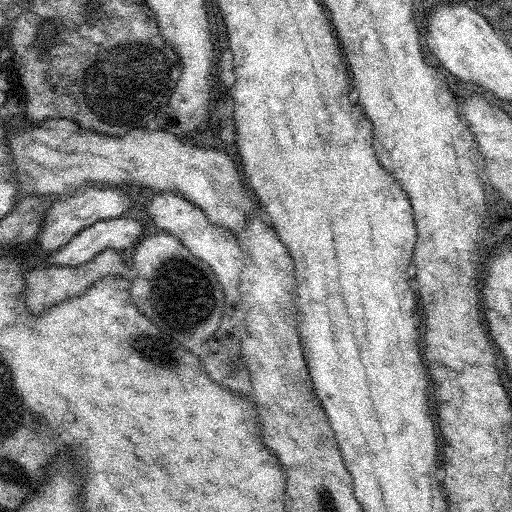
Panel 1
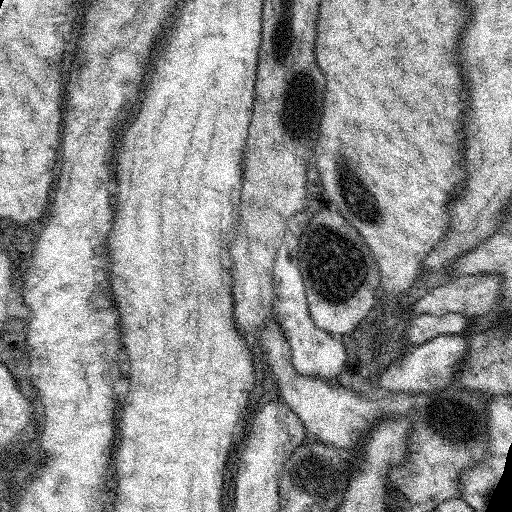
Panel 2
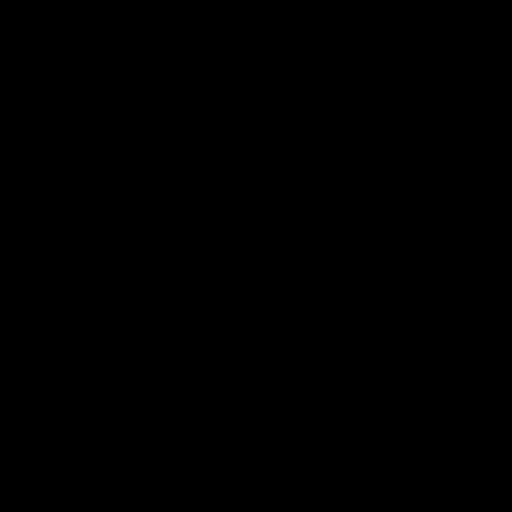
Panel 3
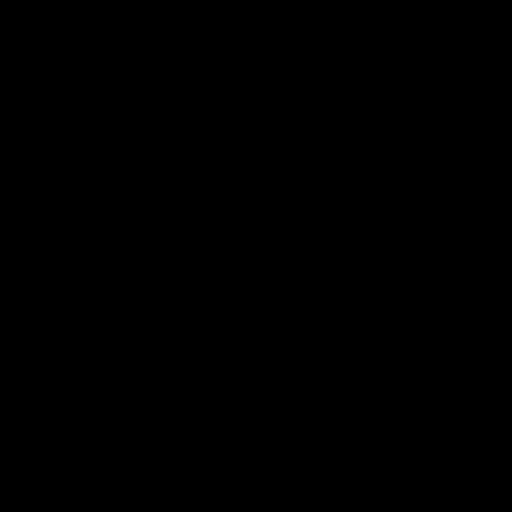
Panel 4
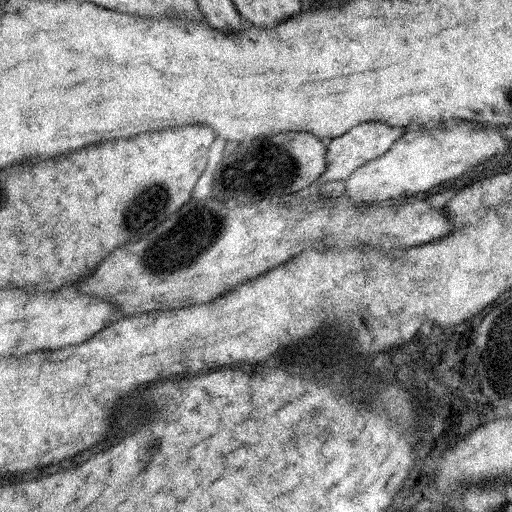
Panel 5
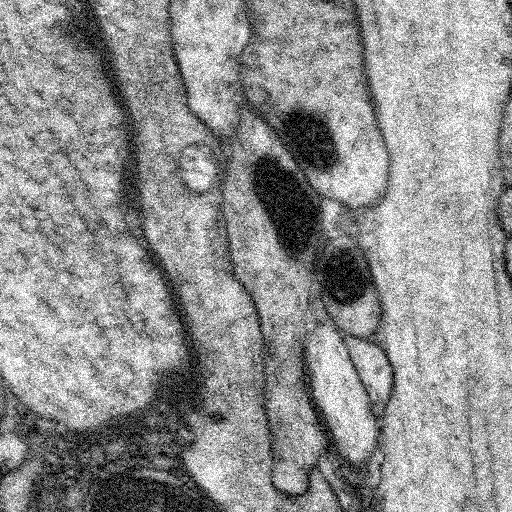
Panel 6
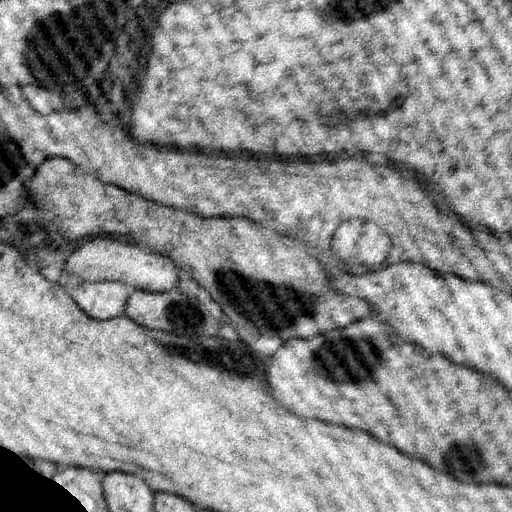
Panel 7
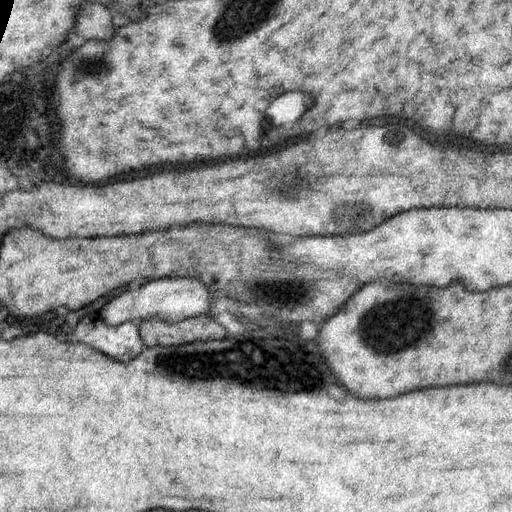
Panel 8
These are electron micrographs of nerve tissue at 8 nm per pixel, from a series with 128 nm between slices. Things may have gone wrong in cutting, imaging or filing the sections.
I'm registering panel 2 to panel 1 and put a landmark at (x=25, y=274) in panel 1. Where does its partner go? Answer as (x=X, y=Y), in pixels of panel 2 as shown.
(x=471, y=323)

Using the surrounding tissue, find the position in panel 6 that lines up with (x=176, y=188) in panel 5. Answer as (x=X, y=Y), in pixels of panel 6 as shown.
(x=330, y=184)

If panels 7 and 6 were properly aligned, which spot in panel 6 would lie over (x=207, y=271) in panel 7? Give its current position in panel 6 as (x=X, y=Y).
(x=295, y=281)

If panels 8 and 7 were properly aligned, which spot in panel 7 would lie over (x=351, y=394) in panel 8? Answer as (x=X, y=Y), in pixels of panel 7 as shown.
(x=300, y=407)

